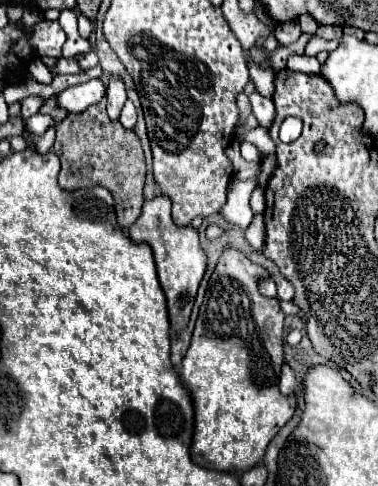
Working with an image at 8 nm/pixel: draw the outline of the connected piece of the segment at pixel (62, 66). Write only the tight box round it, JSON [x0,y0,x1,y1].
[49,58,81,76]

